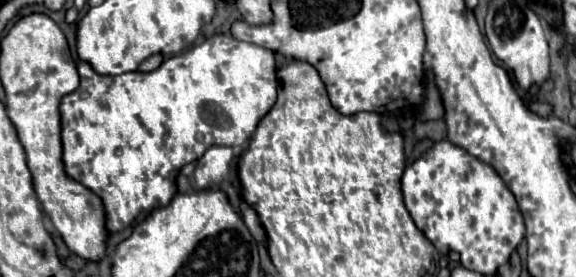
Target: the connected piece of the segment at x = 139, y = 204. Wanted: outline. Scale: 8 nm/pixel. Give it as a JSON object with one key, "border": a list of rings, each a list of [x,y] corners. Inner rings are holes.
{"border":[[[215,34],[215,36],[207,38],[203,44],[193,46],[191,50],[185,50],[183,54],[167,58],[153,72],[127,72],[127,74],[119,74],[119,76],[103,76],[103,74],[97,74],[87,62],[79,62],[77,68],[79,68],[81,84],[73,94],[69,94],[61,100],[61,108],[59,108],[61,110],[61,138],[63,138],[65,172],[71,178],[75,178],[77,182],[81,182],[83,186],[87,186],[89,190],[93,190],[97,196],[101,196],[105,212],[107,212],[109,232],[119,232],[119,230],[127,228],[141,214],[147,214],[147,212],[157,210],[159,206],[167,206],[167,202],[171,202],[171,198],[177,194],[177,174],[179,174],[181,166],[185,166],[189,162],[197,162],[205,154],[205,150],[211,146],[231,146],[235,150],[241,150],[245,146],[245,142],[255,132],[259,120],[271,110],[271,106],[277,100],[275,66],[277,66],[275,54],[271,50],[257,46],[257,44],[251,44],[251,42],[235,40],[233,36],[225,36],[225,34]]]}

